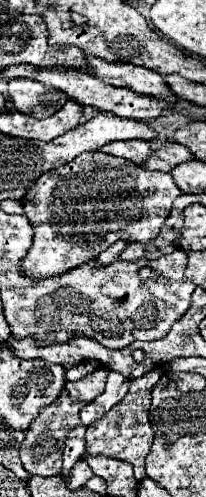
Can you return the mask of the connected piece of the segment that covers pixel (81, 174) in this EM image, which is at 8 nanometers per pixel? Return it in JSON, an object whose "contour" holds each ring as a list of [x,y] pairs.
{"contour":[[[85,151],[83,155],[77,155],[71,163],[65,163],[53,171],[43,173],[35,181],[35,185],[29,187],[29,191],[25,193],[23,197],[25,215],[31,219],[31,225],[37,233],[33,237],[33,247],[29,249],[27,257],[21,263],[21,269],[25,275],[33,279],[45,279],[45,277],[61,275],[89,259],[95,259],[103,249],[107,249],[111,243],[119,239],[129,243],[131,241],[149,243],[157,237],[159,229],[169,217],[171,203],[179,195],[181,191],[169,173],[147,171],[121,157],[105,155],[99,151]]]}

